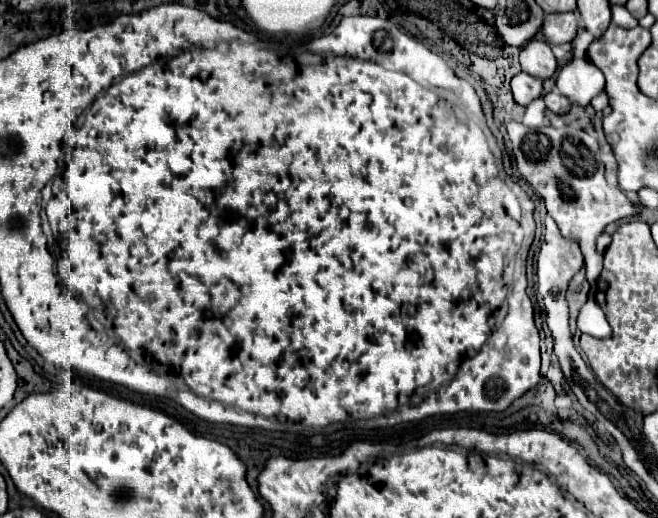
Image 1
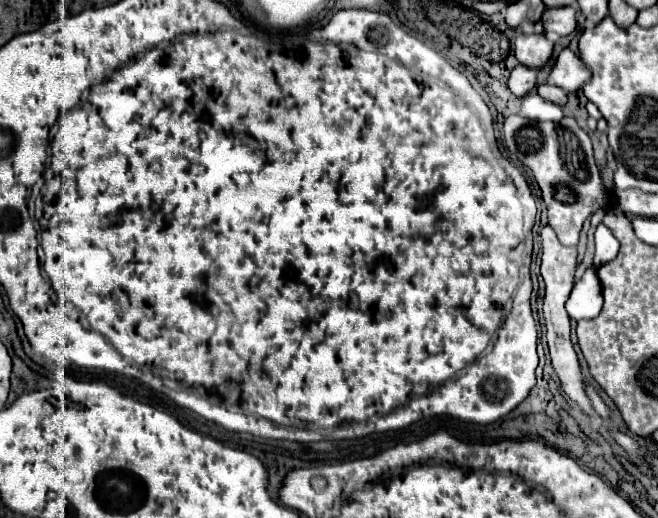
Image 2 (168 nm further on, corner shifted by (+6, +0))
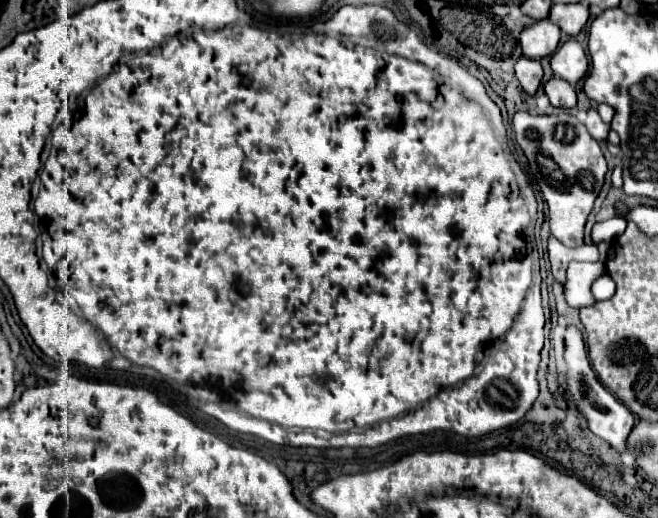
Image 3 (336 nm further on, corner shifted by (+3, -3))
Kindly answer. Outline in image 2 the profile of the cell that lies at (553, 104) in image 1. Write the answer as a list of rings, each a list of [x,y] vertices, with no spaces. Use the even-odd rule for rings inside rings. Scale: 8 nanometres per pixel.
[[[542,84],[538,86],[538,94],[544,98],[544,100],[550,100],[554,104],[566,104],[566,92],[558,86],[552,86],[552,84]]]

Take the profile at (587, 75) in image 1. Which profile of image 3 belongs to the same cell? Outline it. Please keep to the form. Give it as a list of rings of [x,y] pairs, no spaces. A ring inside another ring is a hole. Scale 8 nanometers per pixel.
[[[569,39],[567,43],[563,43],[551,57],[551,69],[555,77],[561,77],[571,85],[583,79],[587,75],[587,55],[579,41]]]

